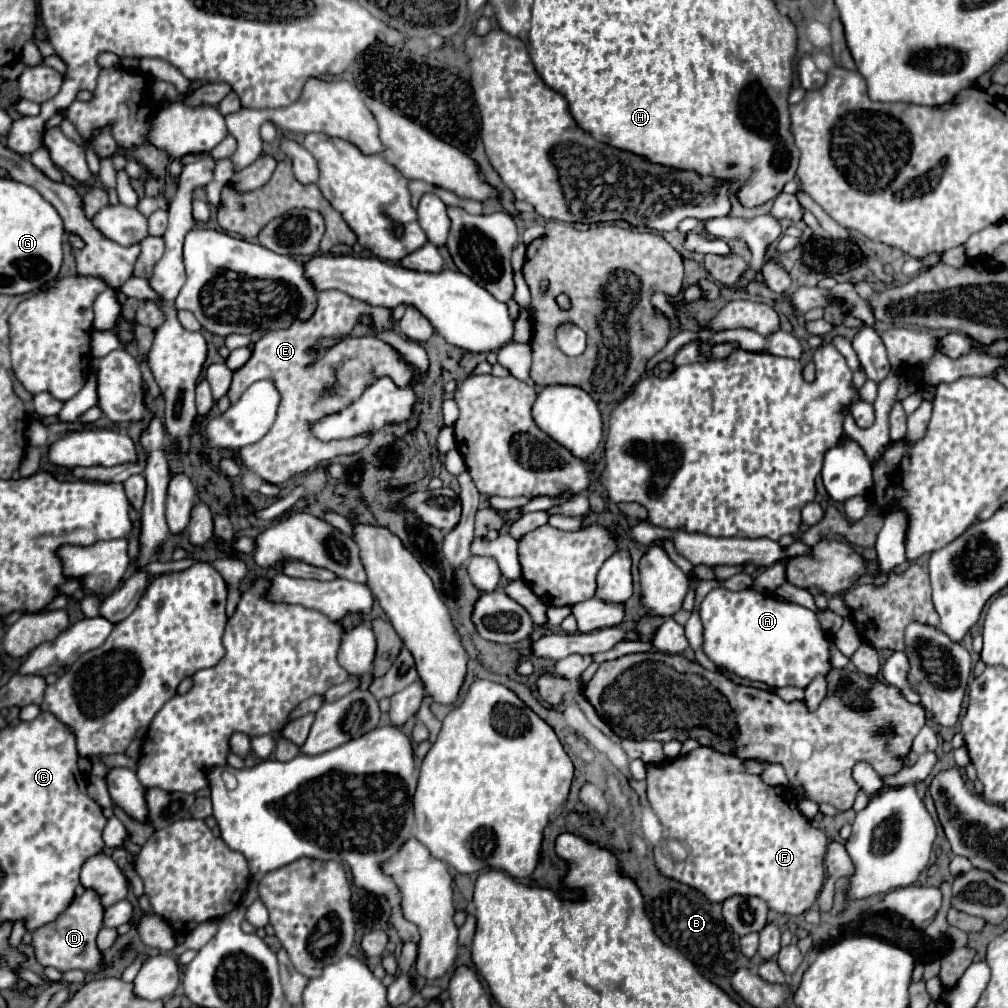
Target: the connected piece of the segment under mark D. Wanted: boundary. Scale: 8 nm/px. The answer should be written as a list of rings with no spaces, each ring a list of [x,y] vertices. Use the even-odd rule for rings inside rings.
[[[85,890],[85,894],[81,898],[75,898],[73,904],[63,914],[59,914],[53,922],[33,932],[33,948],[37,962],[41,966],[53,966],[61,972],[77,970],[77,968],[95,970],[101,960],[101,952],[95,946],[95,936],[101,926],[103,926],[101,900],[93,890]]]

